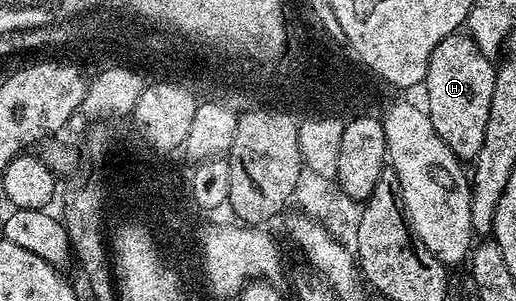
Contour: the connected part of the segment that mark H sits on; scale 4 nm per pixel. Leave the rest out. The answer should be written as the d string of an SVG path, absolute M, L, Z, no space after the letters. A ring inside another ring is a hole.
M469 34L444 38L428 58L424 81L424 107L432 118L432 126L448 147L463 162L473 161L484 146L484 130L488 127L488 110L492 110L495 69L489 68L491 57L485 56Z

